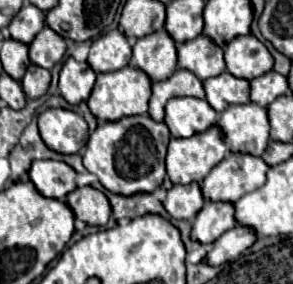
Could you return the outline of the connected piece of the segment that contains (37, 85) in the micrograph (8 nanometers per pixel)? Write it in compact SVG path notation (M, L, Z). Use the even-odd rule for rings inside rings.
M30 64L24 78L22 78L22 90L24 90L26 98L34 100L34 98L44 96L48 86L50 86L50 72L42 70L40 66Z

